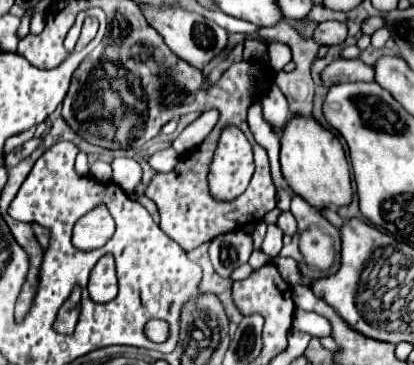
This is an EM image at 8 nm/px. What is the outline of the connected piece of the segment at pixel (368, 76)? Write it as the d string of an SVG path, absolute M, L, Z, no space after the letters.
M336 59L330 63L324 73L322 81L326 87L334 83L354 83L354 81L374 81L374 67L366 65L360 59Z

